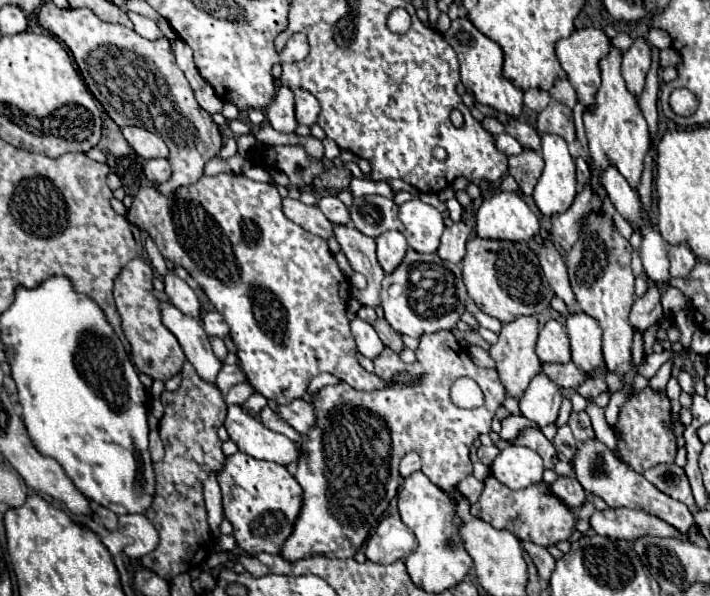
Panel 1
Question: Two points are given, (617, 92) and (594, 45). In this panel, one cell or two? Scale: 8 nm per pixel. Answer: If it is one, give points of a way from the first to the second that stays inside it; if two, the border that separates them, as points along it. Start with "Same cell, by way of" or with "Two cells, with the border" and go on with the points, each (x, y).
Two cells, with the border (585, 112), (595, 108), (596, 94), (602, 83), (598, 64), (609, 53), (610, 44)

